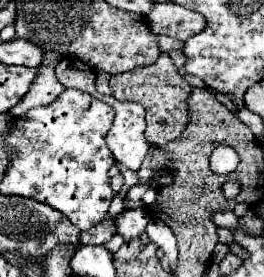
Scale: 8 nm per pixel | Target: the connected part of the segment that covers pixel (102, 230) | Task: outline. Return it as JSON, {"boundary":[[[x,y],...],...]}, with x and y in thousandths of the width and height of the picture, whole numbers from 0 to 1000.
{"boundary":[[[413,783],[413,791],[398,791],[398,805],[375,805],[360,827],[345,819],[337,834],[314,834],[307,870],[314,870],[314,884],[390,884],[428,848],[436,848],[436,819],[428,819],[428,791]]]}

